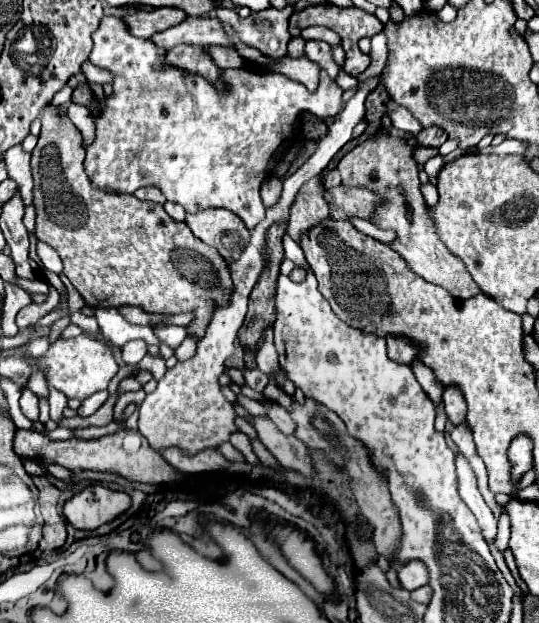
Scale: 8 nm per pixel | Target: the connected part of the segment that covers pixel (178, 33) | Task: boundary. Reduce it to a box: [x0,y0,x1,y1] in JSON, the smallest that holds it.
[152,17,234,49]

